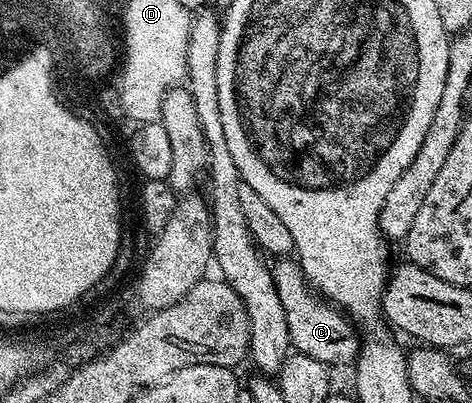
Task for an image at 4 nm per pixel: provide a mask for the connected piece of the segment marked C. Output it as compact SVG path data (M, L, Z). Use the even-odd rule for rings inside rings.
M286 256L273 263L274 283L284 304L284 316L288 322L290 345L297 353L320 360L327 368L353 363L360 349L360 335L353 322L333 302L327 302L309 282L302 267L293 257Z

